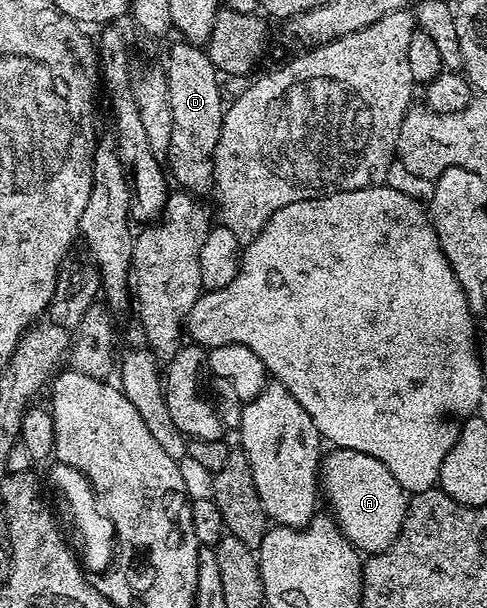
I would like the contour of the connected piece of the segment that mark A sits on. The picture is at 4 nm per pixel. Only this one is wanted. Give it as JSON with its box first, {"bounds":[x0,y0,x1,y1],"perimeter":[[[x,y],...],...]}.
{"bounds":[319,448,408,554],"perimeter":[[[333,448],[324,453],[319,469],[319,488],[323,493],[324,503],[325,500],[329,503],[328,511],[340,526],[341,533],[350,540],[358,552],[362,554],[382,552],[394,544],[405,521],[408,497],[404,488],[399,486],[399,482],[395,481],[395,476],[383,462],[359,450]]]}

